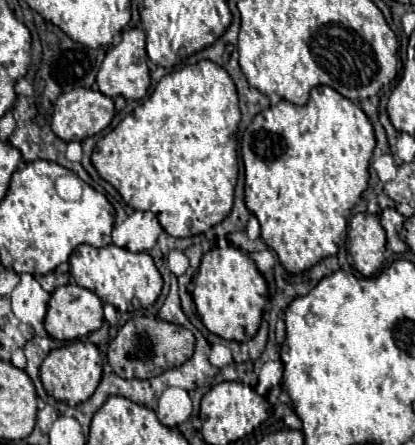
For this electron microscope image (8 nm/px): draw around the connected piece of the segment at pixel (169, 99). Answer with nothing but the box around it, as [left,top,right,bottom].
[92,61,240,237]

